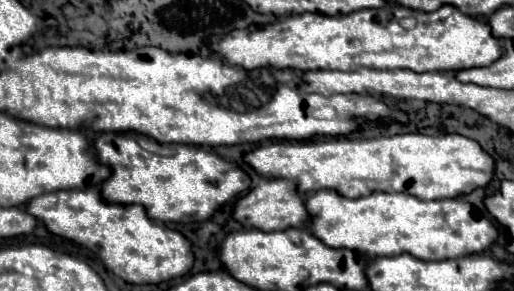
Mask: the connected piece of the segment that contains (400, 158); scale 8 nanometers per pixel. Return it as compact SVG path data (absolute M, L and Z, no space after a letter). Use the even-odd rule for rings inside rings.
M405 133L371 139L342 138L301 143L271 141L247 153L245 161L263 177L285 177L297 185L313 185L313 189L299 189L301 193L337 189L345 197L363 197L373 191L403 191L419 199L453 199L479 187L487 187L495 177L495 159L485 153L477 141L457 133L439 137Z

